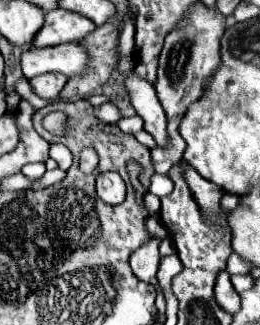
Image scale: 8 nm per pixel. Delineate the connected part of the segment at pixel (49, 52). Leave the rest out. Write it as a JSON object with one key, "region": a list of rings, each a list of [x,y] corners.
{"region":[[[77,44],[29,48],[21,54],[21,70],[27,80],[45,72],[61,72],[65,76],[75,76],[81,74],[85,66],[87,54]]]}

